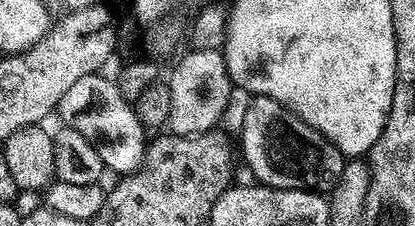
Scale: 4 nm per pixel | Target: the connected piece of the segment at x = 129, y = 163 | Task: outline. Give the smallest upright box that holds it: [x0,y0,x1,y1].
[57,74,145,174]

